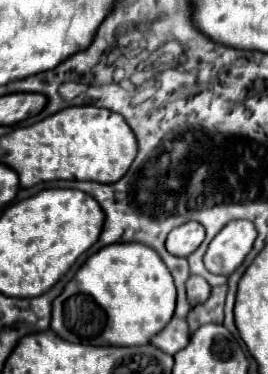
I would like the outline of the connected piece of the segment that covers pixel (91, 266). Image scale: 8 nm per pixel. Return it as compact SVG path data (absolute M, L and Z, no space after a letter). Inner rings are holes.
M110 244L92 254L52 302L50 328L64 340L90 346L148 344L172 318L176 286L160 256L144 244Z

